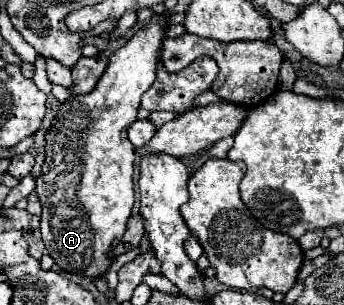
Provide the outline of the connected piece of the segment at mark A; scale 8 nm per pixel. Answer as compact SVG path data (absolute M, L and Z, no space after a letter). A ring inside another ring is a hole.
M149 21L141 31L137 31L125 47L109 57L107 69L99 79L97 87L89 95L71 95L59 105L57 117L53 119L45 135L45 163L41 175L37 177L37 195L43 205L41 213L41 237L47 253L55 263L69 271L87 277L99 277L111 265L111 249L121 241L125 233L127 219L133 207L133 163L135 147L127 139L127 129L137 119L137 109L141 95L155 81L155 63L159 59L161 41L165 39L165 21Z

